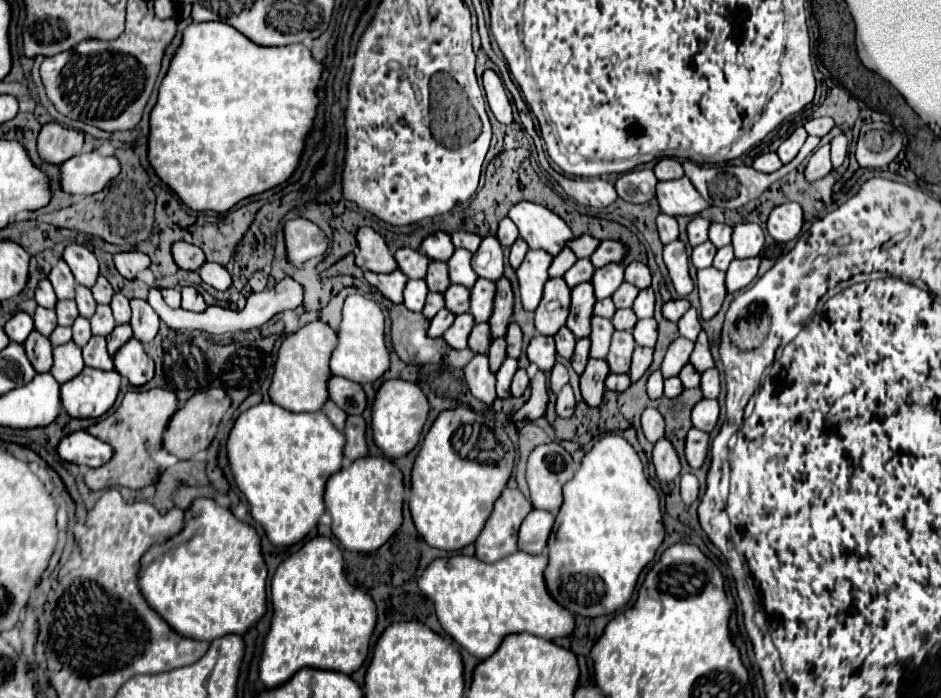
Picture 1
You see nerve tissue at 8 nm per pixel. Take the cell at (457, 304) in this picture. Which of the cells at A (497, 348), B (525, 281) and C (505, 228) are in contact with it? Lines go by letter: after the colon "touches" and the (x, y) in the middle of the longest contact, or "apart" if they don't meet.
A: apart
B: apart
C: apart

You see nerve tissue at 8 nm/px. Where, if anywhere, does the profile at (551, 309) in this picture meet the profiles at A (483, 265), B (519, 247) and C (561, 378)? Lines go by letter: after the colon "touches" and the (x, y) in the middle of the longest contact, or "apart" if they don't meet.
A: apart
B: apart
C: apart

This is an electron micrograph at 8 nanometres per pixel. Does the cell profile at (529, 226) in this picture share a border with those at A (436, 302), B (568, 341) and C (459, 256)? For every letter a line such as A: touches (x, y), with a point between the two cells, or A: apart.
A: apart
B: apart
C: apart

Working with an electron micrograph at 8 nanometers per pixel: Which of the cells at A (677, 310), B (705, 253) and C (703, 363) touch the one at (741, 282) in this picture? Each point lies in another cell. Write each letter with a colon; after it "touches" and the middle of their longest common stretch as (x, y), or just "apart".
A: apart
B: apart
C: apart

